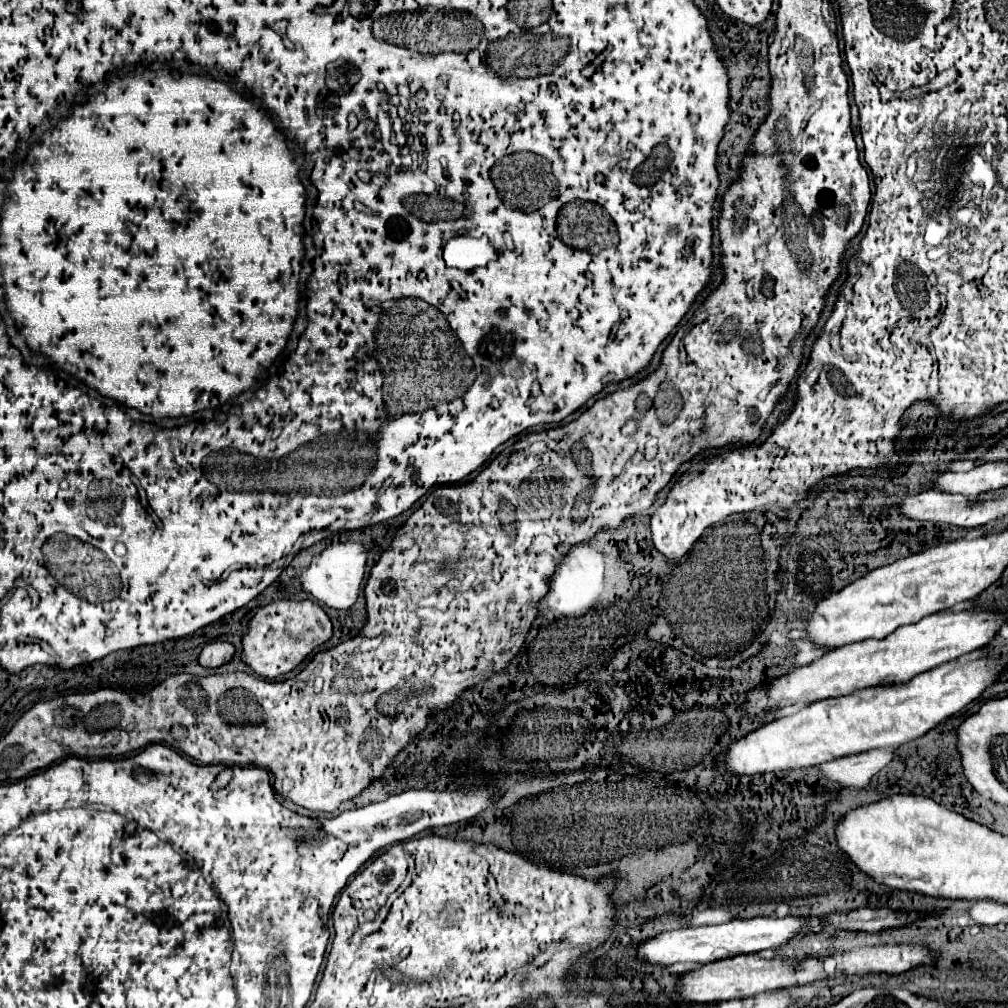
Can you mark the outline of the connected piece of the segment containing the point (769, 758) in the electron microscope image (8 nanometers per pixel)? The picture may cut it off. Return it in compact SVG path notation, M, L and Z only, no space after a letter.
M976 659L964 665L944 663L916 675L908 683L900 683L900 687L868 687L854 695L812 703L794 715L780 717L732 741L714 757L714 771L738 777L772 773L814 767L818 763L872 749L900 747L922 737L940 721L974 701L990 683L996 681L1002 667L1002 663L988 659Z

